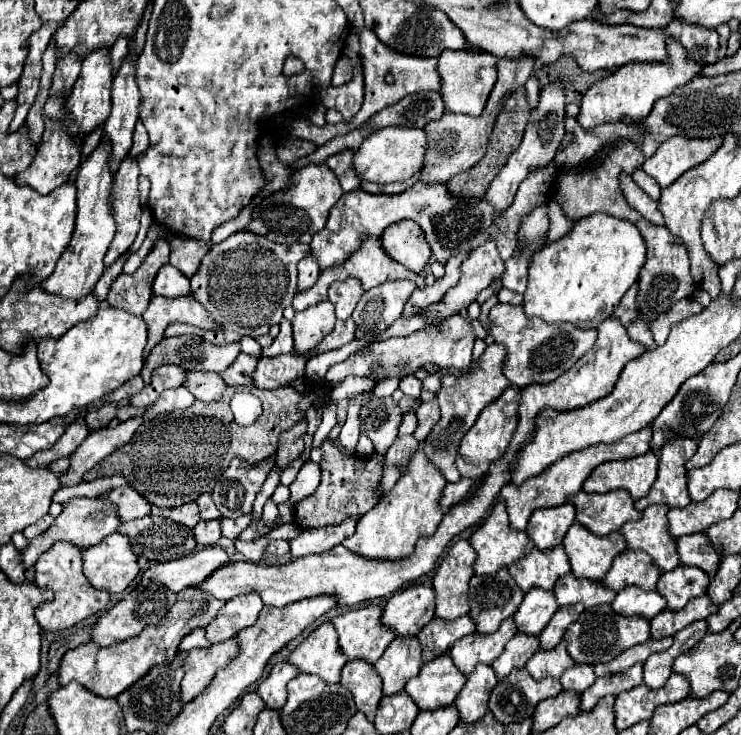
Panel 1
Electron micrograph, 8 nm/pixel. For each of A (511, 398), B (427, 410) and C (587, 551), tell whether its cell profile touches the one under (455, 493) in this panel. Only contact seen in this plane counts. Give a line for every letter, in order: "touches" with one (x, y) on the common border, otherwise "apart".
A: touches (468, 478)
B: apart
C: apart

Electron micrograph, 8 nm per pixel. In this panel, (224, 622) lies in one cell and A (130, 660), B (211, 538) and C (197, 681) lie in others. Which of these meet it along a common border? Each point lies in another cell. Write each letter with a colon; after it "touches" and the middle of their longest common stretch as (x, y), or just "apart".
A: touches (215, 614)
B: apart
C: touches (224, 640)

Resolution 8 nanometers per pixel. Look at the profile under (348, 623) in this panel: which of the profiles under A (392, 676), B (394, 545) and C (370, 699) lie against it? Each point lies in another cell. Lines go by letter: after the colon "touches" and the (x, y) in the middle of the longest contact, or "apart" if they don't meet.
A: touches (383, 651)
B: apart
C: touches (361, 659)

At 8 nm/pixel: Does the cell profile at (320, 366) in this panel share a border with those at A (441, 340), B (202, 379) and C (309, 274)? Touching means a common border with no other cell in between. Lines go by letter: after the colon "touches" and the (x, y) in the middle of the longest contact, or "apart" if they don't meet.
A: touches (343, 361)
B: apart
C: apart

